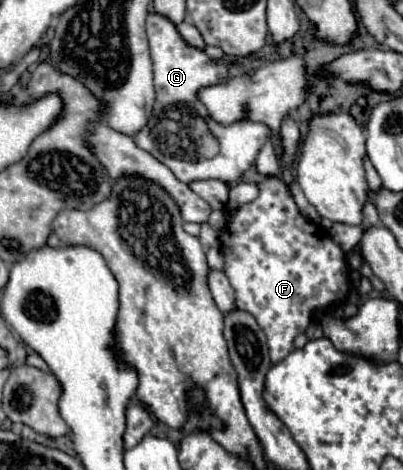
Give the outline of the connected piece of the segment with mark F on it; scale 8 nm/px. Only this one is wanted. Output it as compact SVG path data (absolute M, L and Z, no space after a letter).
M264 178L258 188L258 198L240 206L230 218L228 226L222 230L220 250L224 254L224 274L236 290L236 306L250 312L258 326L264 330L268 338L270 360L274 364L292 352L292 340L308 328L316 310L330 310L338 304L344 304L350 290L350 270L342 248L328 236L322 226L312 224L300 214L288 186L280 178Z

